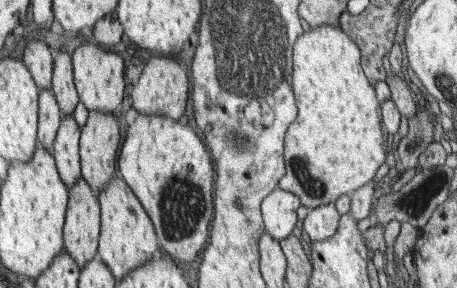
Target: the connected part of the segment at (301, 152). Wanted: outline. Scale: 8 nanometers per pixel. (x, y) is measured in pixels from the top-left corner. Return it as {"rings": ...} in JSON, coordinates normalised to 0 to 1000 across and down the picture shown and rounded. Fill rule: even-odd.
{"rings":[[[726,87],[681,94],[681,104],[674,104],[674,111],[665,108],[641,153],[639,205],[643,208],[643,229],[639,229],[641,288],[637,295],[641,299],[648,361],[652,361],[652,410],[648,410],[648,424],[635,434],[624,465],[626,493],[619,545],[624,569],[630,569],[630,576],[626,580],[624,611],[608,632],[608,656],[639,667],[639,674],[656,688],[661,715],[683,729],[696,715],[731,708],[744,681],[768,681],[775,663],[814,628],[832,576],[845,559],[849,517],[840,510],[840,451],[836,451],[836,406],[832,389],[827,389],[829,354],[827,340],[823,340],[821,295],[810,285],[792,236],[790,174],[775,139],[770,139],[768,125],[761,125],[746,97],[729,94]]]}

